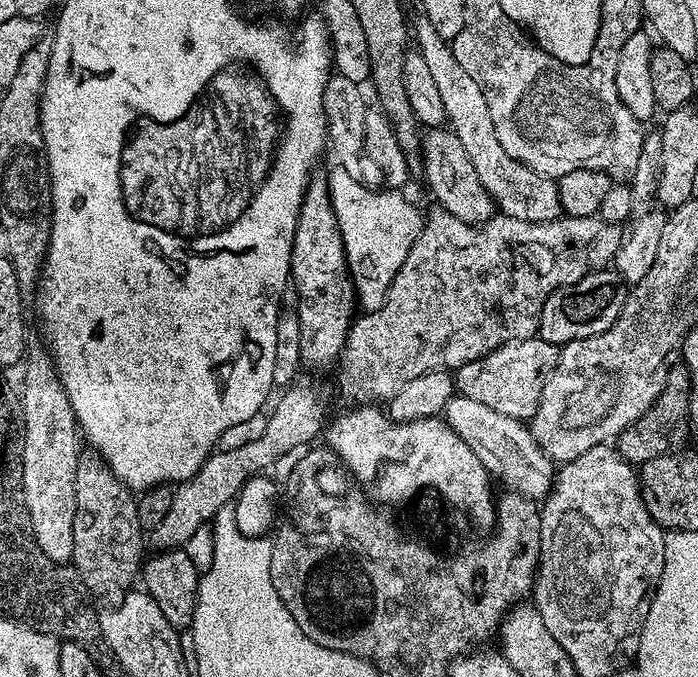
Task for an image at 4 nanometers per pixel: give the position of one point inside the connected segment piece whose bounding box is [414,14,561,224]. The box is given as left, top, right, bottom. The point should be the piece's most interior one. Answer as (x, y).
(519, 192)

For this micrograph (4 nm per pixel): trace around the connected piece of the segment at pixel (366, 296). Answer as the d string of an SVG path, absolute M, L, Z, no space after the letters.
M333 167L326 179L332 209L338 218L338 230L342 234L344 253L348 263L348 275L356 289L358 304L364 312L373 312L382 306L392 285L394 274L402 270L410 246L418 238L422 227L422 212L419 212L400 190L377 190L359 184L344 168Z

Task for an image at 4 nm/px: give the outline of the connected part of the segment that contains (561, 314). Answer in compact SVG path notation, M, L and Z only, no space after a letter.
M614 270L591 272L586 278L554 290L542 306L539 339L550 346L563 346L591 336L600 336L619 318L630 288Z

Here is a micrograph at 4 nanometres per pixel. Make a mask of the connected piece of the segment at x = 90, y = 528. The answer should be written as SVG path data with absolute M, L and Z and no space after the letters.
M88 450L81 455L76 467L74 494L74 550L70 563L80 575L81 585L93 597L96 595L100 600L109 600L107 603L115 606L135 585L132 583L135 580L137 583L145 555L146 536L140 533L140 512L132 497L135 496L133 489L127 488L108 469L101 456Z

